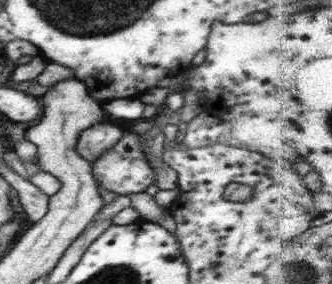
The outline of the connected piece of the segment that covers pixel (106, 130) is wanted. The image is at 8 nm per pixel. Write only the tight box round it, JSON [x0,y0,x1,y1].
[76,121,124,163]

